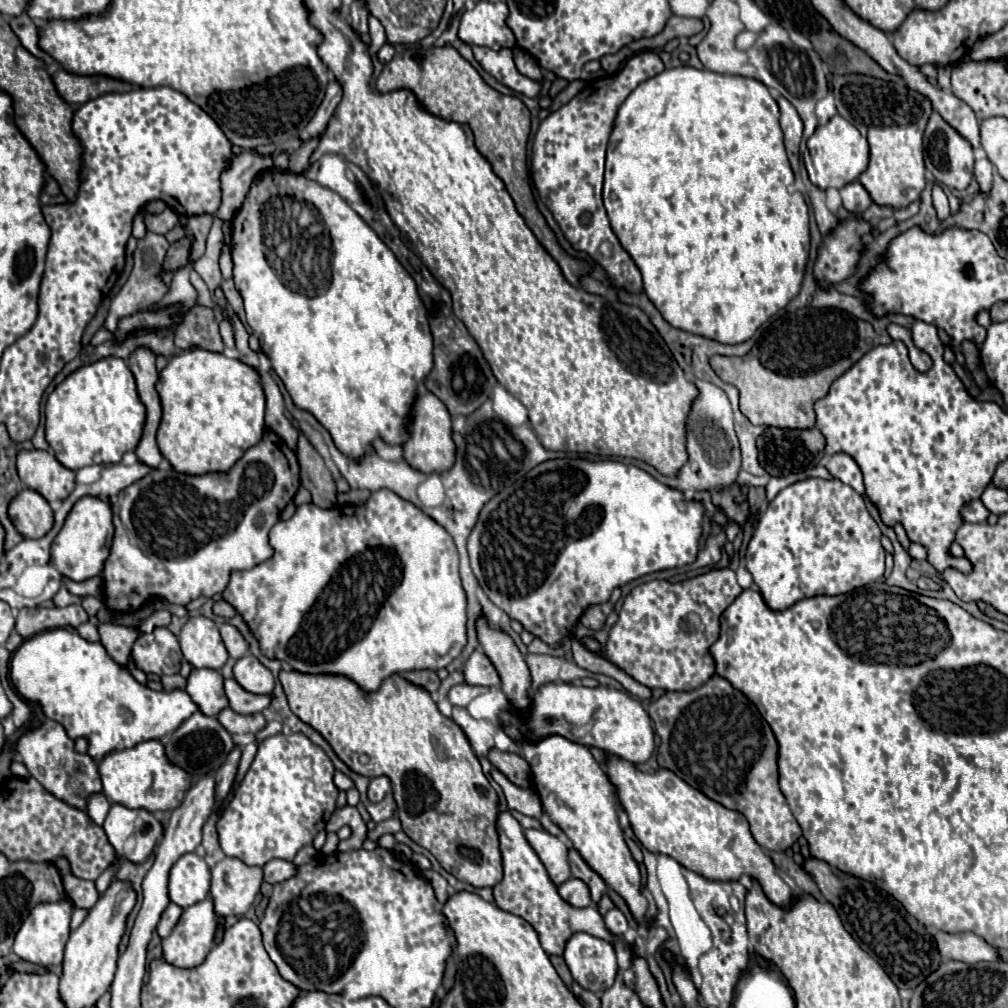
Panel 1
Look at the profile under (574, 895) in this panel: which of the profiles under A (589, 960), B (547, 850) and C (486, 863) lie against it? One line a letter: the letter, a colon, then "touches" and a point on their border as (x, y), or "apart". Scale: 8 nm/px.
A: apart
B: touches (563, 882)
C: apart

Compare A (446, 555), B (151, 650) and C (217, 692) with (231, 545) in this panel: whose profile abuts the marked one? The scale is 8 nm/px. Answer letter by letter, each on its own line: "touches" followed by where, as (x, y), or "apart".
A: touches (258, 563)
B: apart
C: apart

